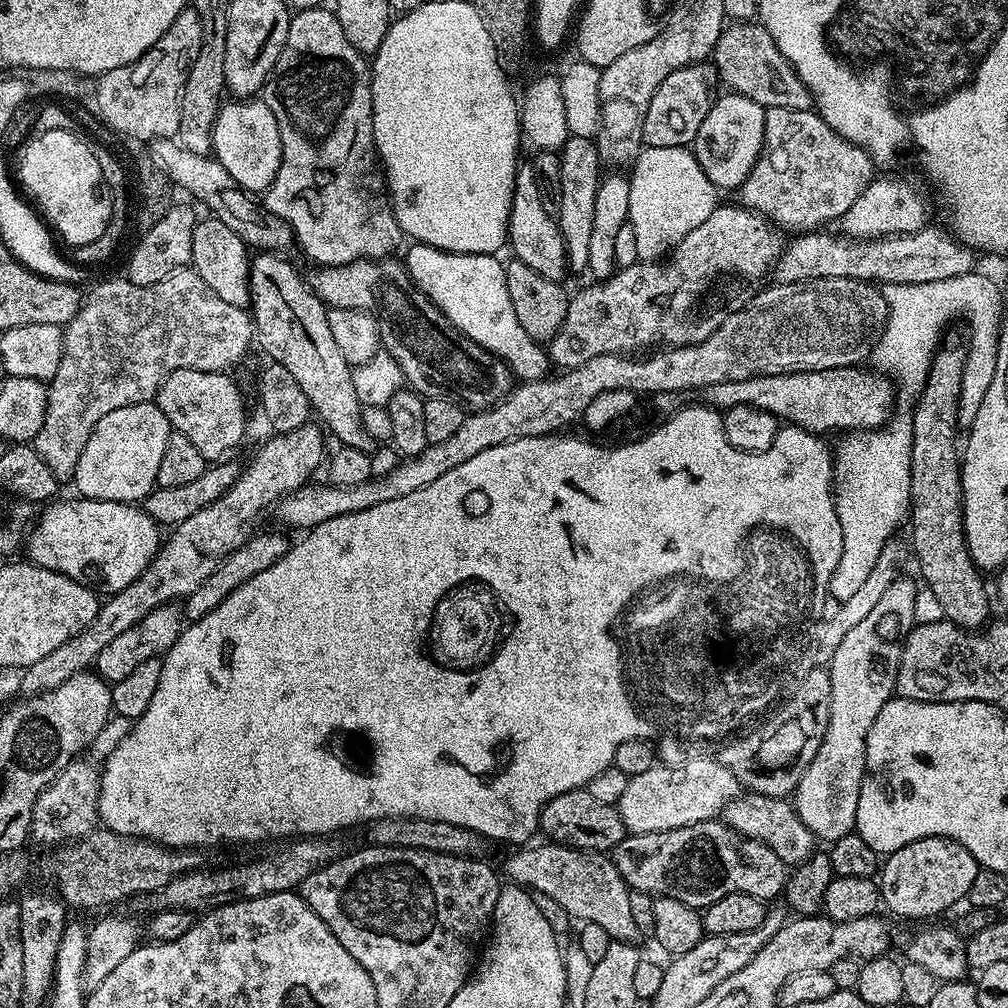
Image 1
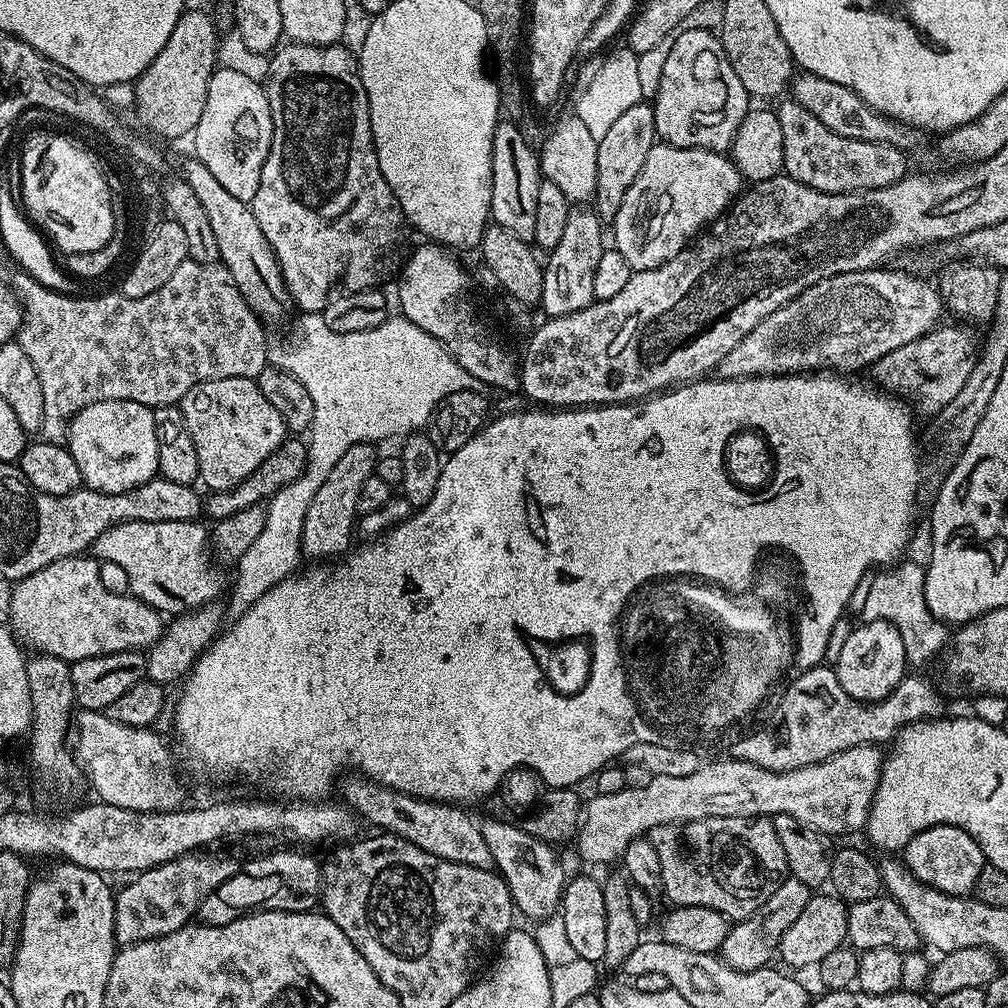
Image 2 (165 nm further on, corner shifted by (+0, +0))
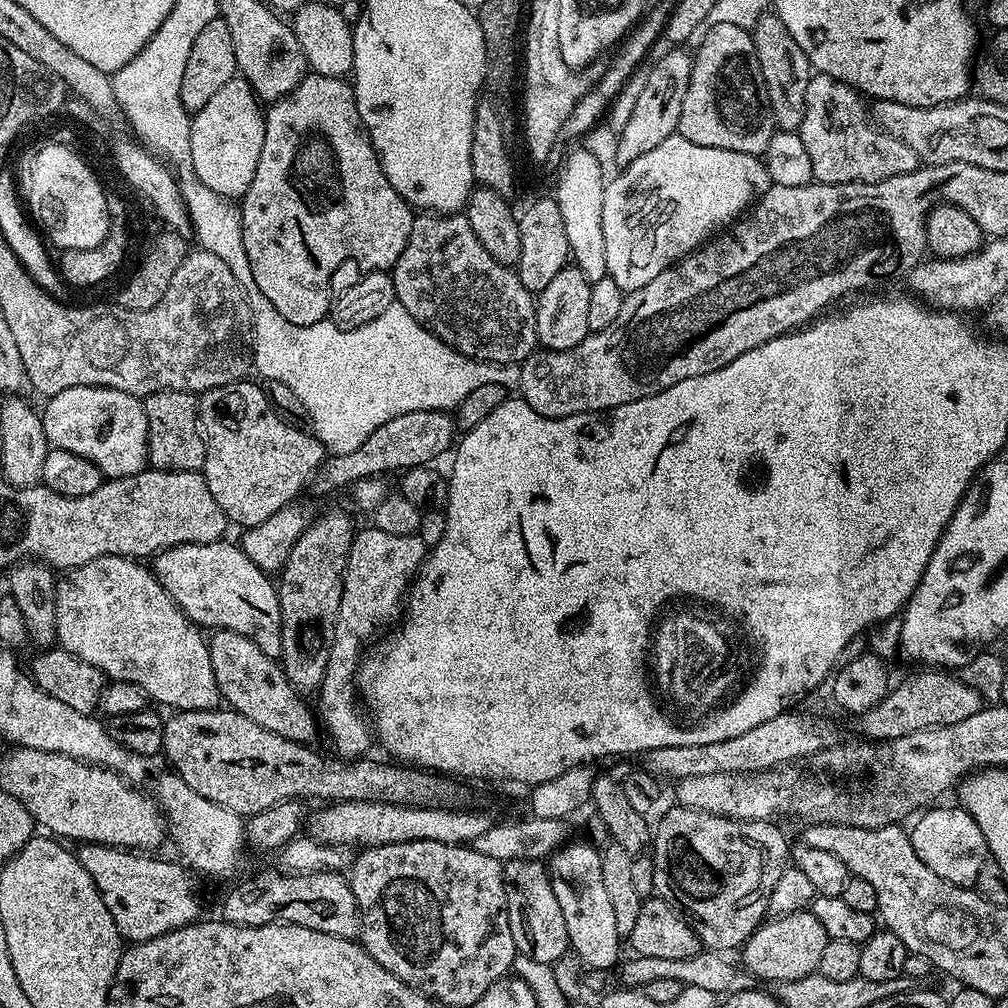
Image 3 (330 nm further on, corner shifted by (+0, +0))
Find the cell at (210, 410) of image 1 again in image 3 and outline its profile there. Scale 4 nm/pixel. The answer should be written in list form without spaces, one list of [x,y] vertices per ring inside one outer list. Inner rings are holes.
[[[237,382],[210,388],[199,397],[204,434],[206,486],[224,515],[241,529],[253,528],[293,503],[324,465],[326,449],[305,429],[296,428],[273,410],[259,383]]]

